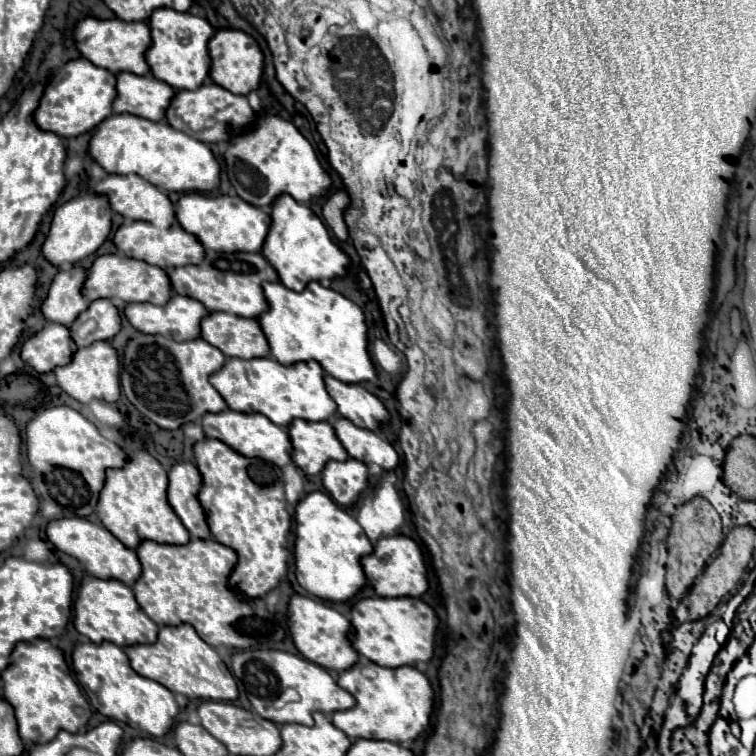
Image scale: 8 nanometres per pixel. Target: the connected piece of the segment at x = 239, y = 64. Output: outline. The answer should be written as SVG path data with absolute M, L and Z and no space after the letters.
M221 29L209 41L209 55L211 55L211 79L225 87L235 95L247 95L259 89L259 81L263 75L263 53L257 41L239 29Z

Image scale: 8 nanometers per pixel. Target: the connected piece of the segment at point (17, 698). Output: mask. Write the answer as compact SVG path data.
M47 639L23 641L11 653L11 665L3 671L3 697L15 707L15 719L23 741L49 743L59 731L77 733L87 725L91 707L83 697L59 647Z

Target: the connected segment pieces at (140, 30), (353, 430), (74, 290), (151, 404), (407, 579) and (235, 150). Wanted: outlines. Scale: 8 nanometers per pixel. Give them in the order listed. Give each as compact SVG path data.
M83 19L75 27L75 45L81 51L85 59L95 63L97 67L105 67L109 71L117 73L135 73L135 75L147 75L149 65L145 63L145 51L149 49L149 25L145 21L121 21L121 19Z
M339 419L333 423L339 441L347 449L347 453L363 463L377 463L385 471L393 471L399 465L397 451L383 441L377 433L365 431L349 423L349 419Z
M83 267L61 269L51 283L47 299L41 305L45 319L71 327L77 315L89 307L89 301L83 297L85 279L87 271Z
M137 335L133 337L123 353L123 373L121 373L121 389L125 397L145 415L149 417L155 425L167 431L179 429L183 423L197 421L205 413L221 413L227 409L225 399L217 393L217 389L209 383L209 377L219 371L225 363L225 355L209 345L205 339L193 339L193 341L173 341L163 335Z
M405 535L383 537L377 541L371 555L361 559L365 575L379 597L421 597L429 589L427 567L419 543Z
M261 115L249 133L233 137L225 151L225 165L237 195L255 207L271 207L283 193L289 193L299 203L307 203L323 197L331 187L331 177L319 163L311 143L293 123L279 115Z

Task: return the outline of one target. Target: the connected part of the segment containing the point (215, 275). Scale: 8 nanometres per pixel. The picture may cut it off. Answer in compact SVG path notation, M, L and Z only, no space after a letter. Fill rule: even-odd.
M207 251L205 261L201 265L169 269L167 275L175 293L201 301L209 311L223 311L249 319L259 319L259 315L269 309L261 285L265 281L279 281L277 271L261 253Z

